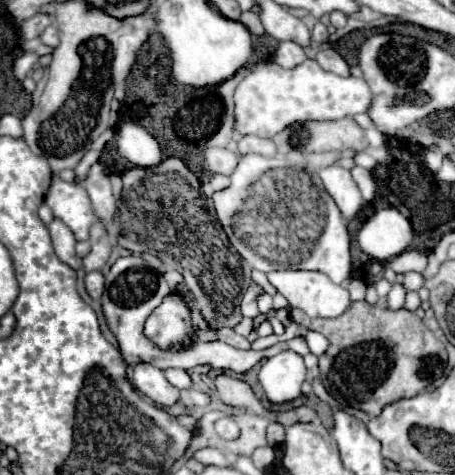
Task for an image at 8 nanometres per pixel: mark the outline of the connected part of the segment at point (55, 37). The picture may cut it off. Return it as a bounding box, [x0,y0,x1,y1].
[41,25,59,47]

